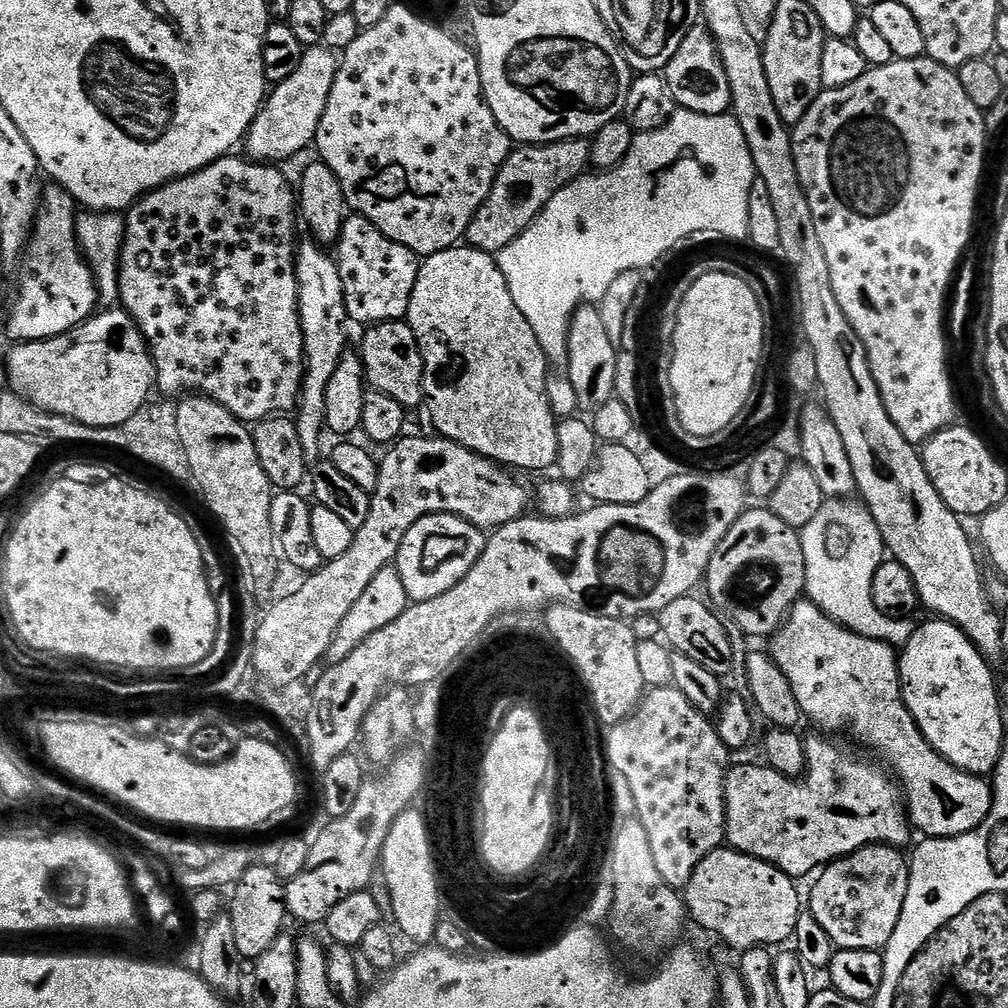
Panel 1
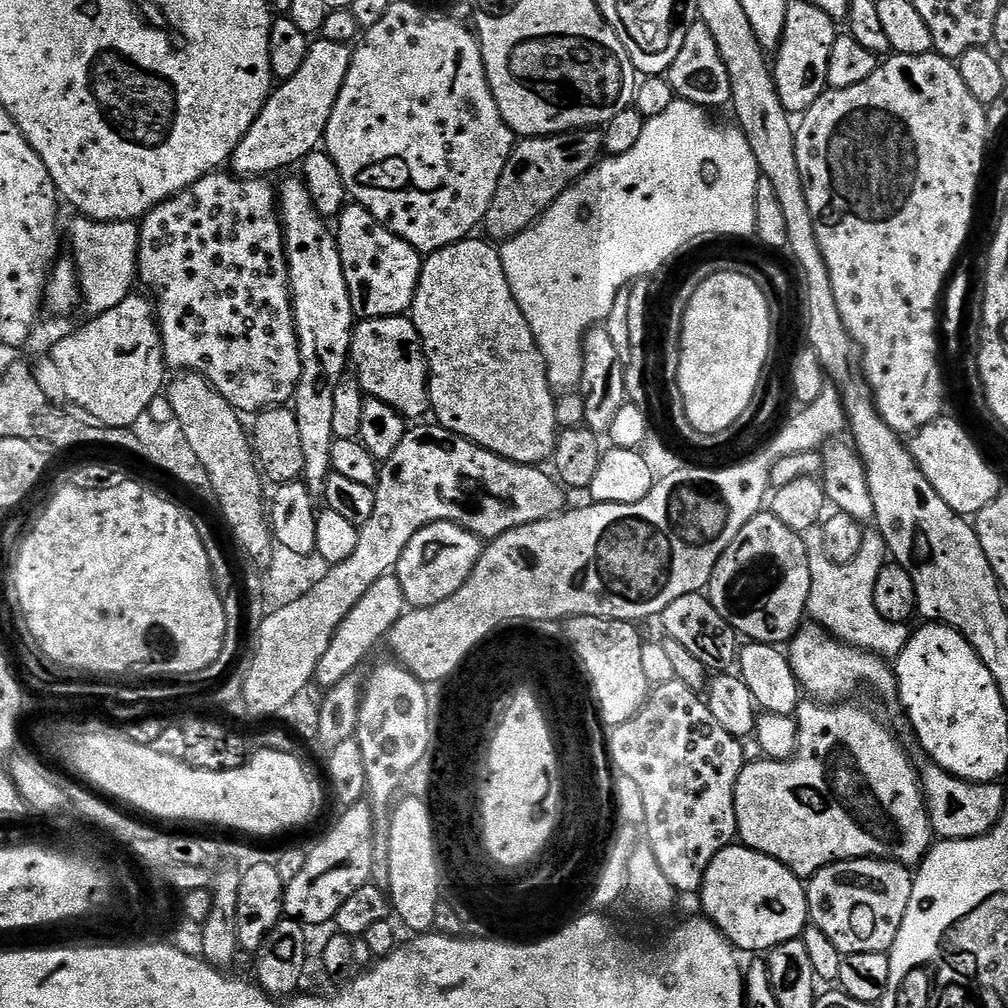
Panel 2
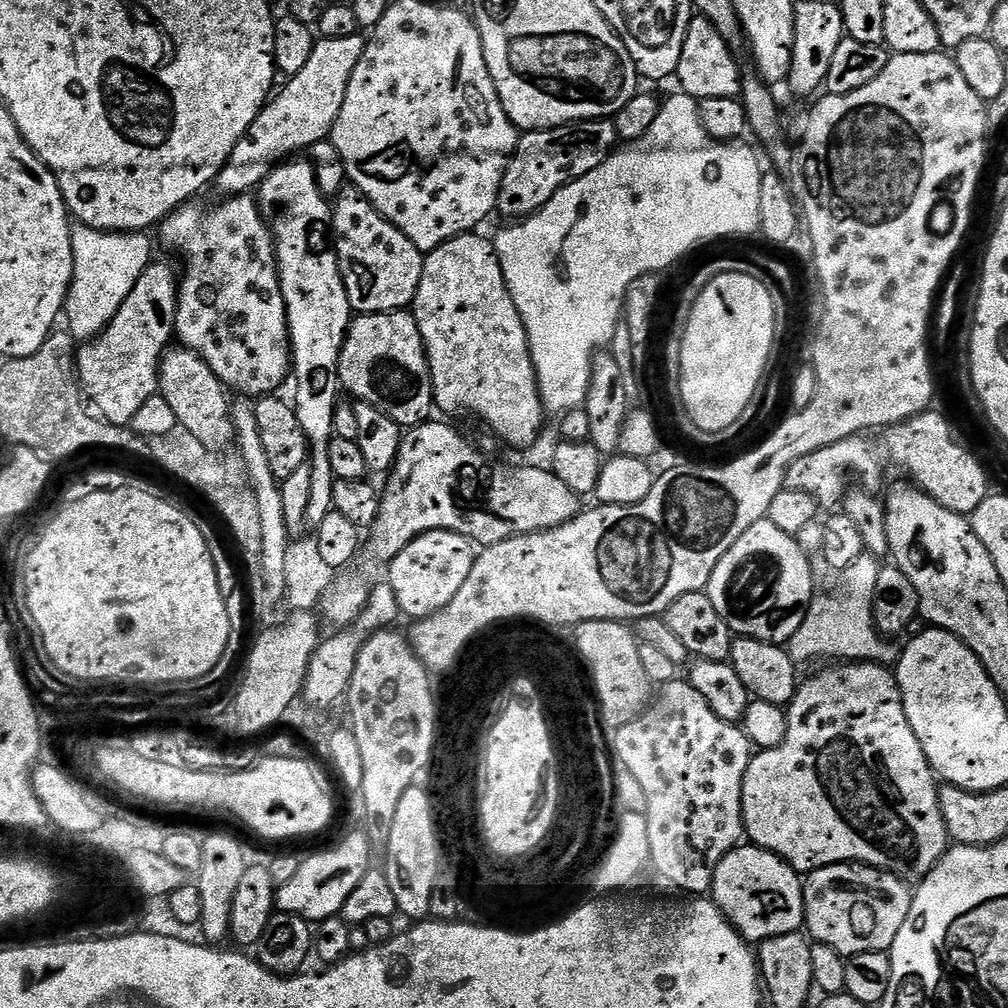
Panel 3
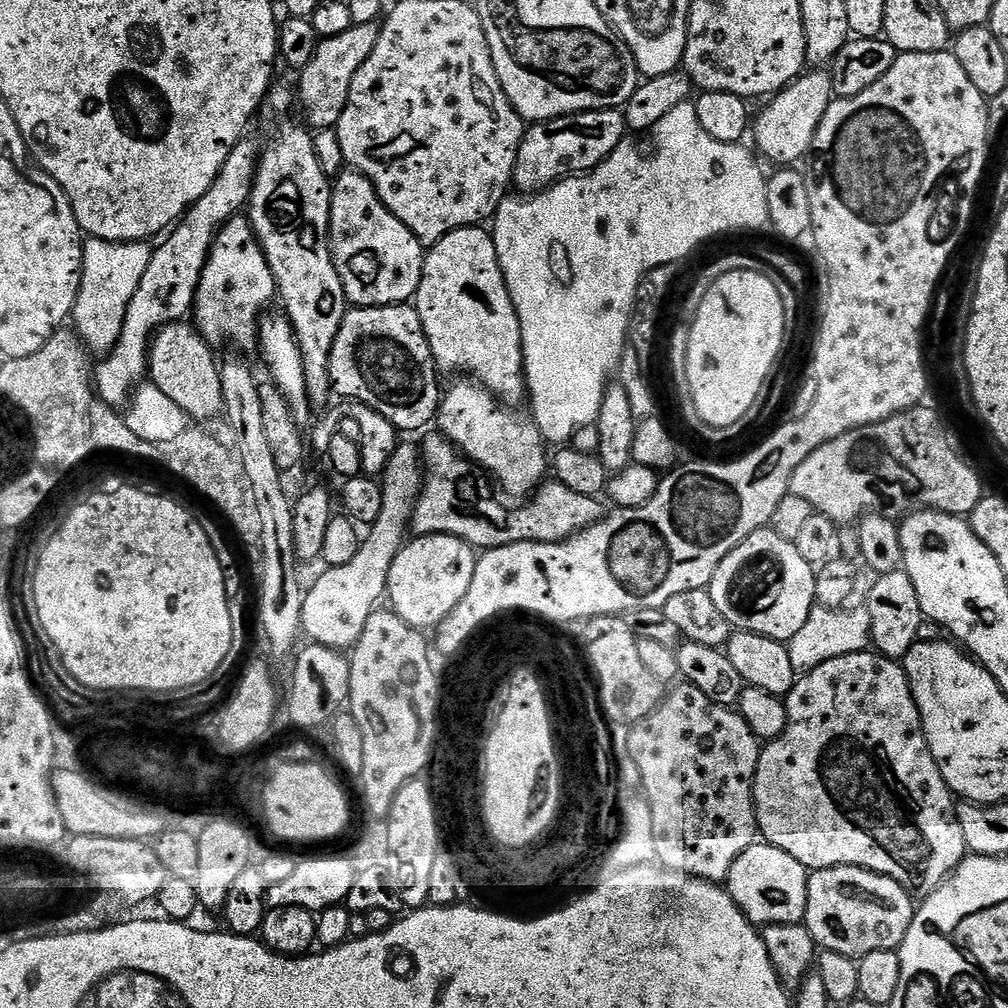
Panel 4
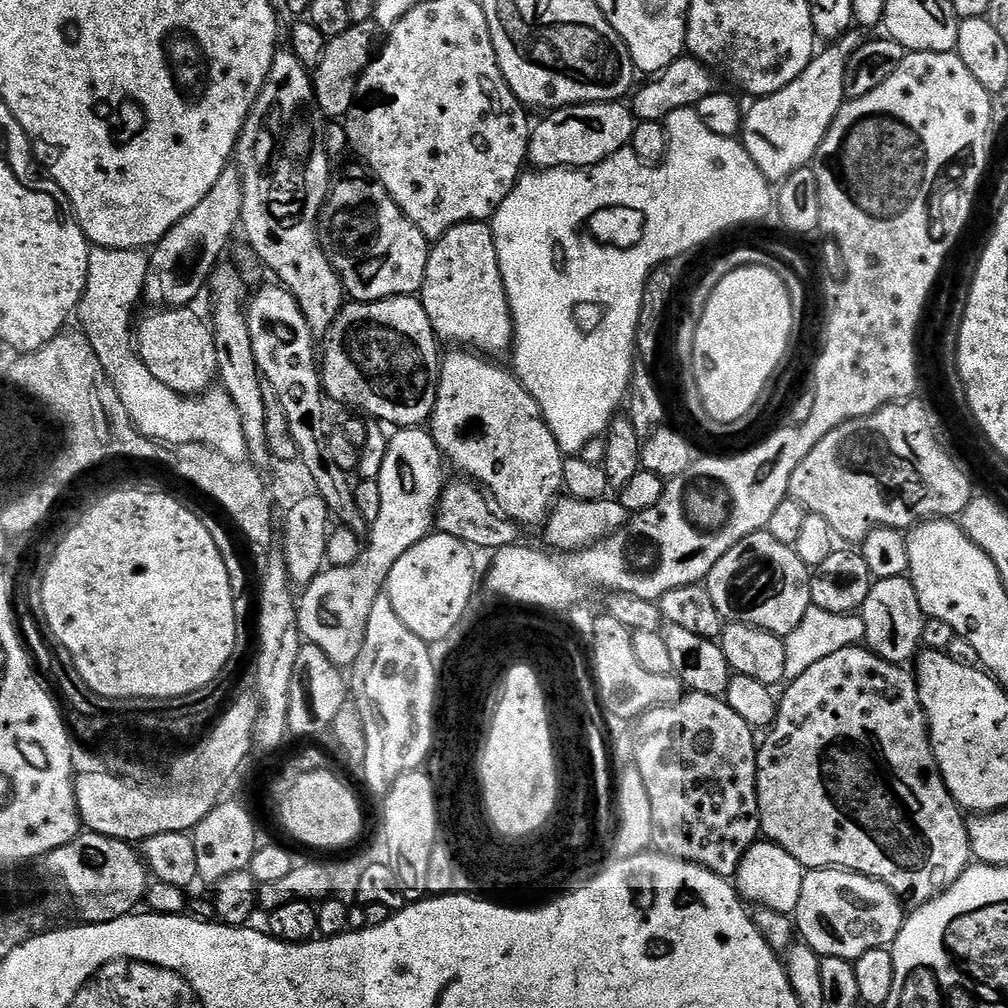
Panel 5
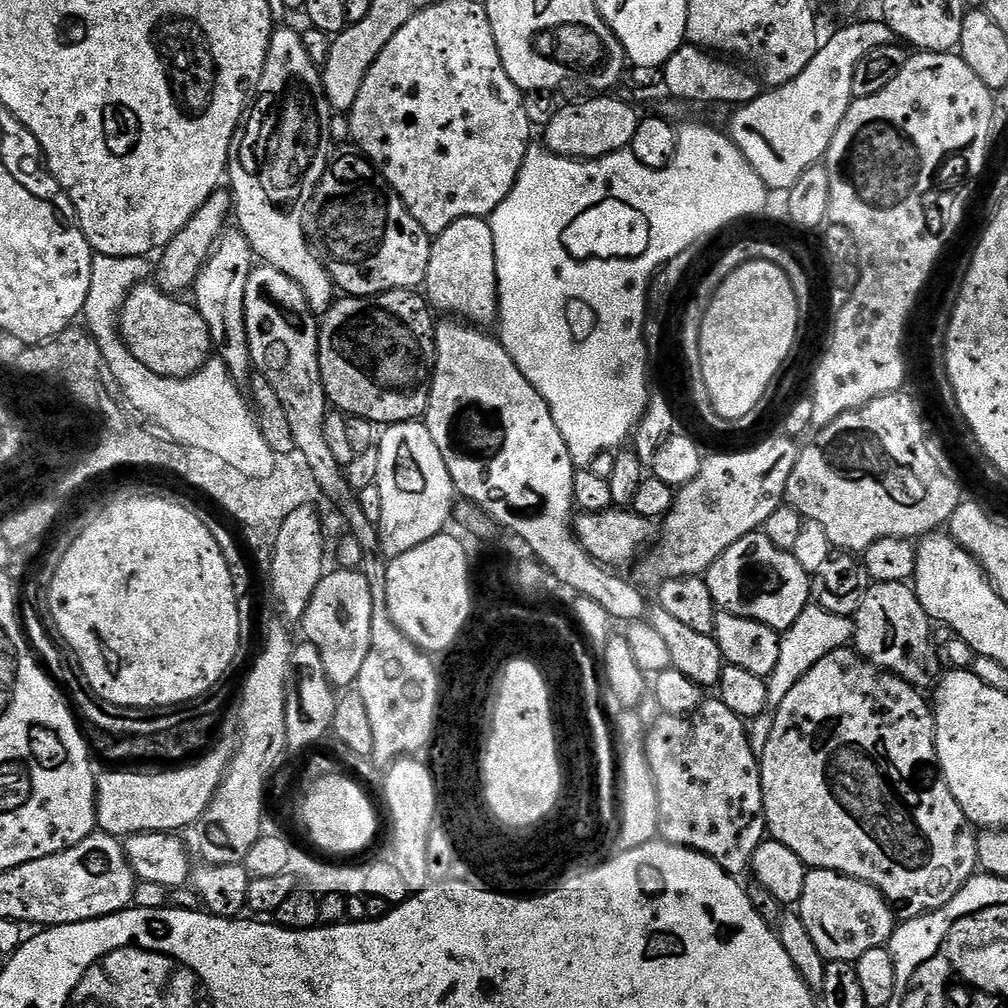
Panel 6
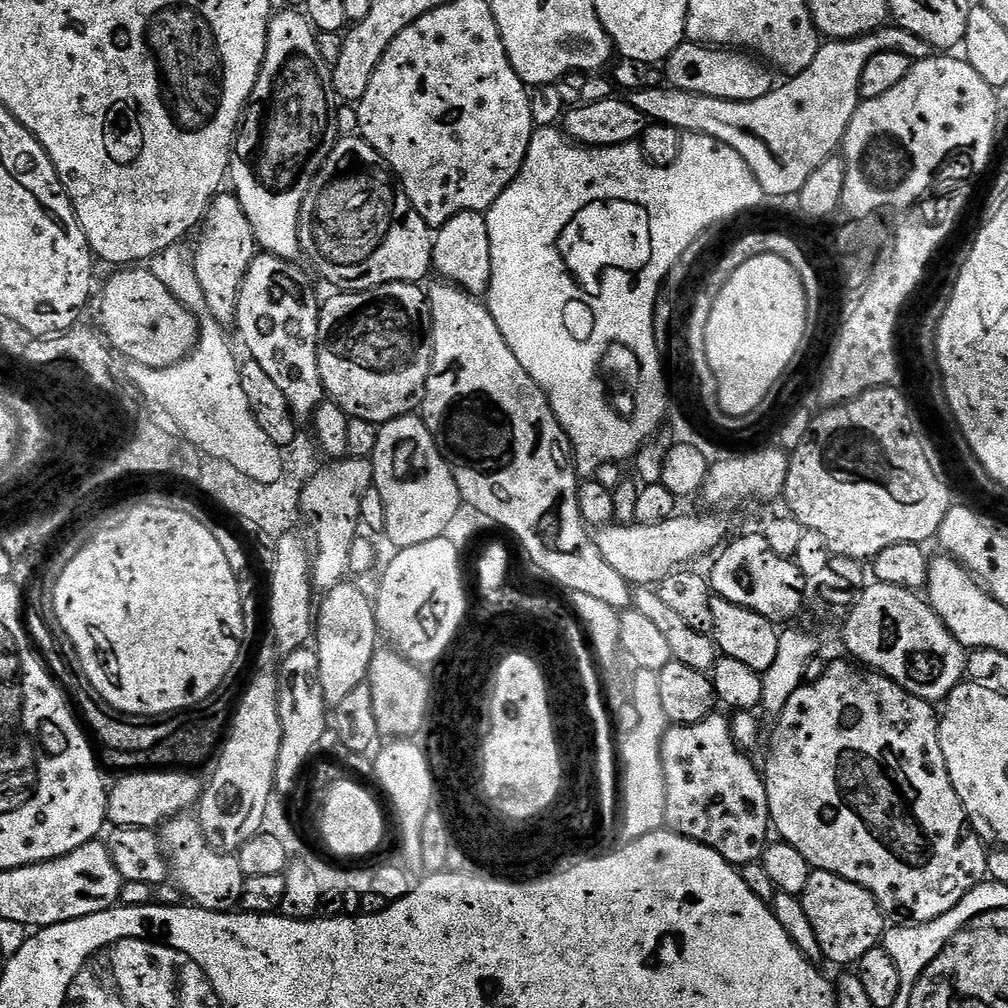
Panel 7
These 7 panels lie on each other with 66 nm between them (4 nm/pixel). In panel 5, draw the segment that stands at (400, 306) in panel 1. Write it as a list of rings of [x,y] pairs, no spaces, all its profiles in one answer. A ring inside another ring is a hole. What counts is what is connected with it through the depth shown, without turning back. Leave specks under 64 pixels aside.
[[[355,163],[329,183],[328,198],[318,221],[320,244],[353,301],[415,296],[426,278],[430,241],[402,214],[367,167]]]

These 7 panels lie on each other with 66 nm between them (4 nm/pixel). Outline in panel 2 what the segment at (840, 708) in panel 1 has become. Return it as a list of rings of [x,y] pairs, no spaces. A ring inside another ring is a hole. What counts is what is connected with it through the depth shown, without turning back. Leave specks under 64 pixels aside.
[[[815,622],[805,623],[792,637],[786,648],[786,655],[801,689],[813,700],[825,704],[844,702],[855,697],[852,695],[863,684],[873,688],[884,700],[897,699],[896,673],[889,665],[888,668],[884,665],[887,663],[881,657],[875,656],[873,652],[864,652],[860,648],[851,648],[850,645],[843,644]],[[931,762],[922,768],[924,801],[932,818],[932,830],[937,837],[945,840],[969,840],[989,832],[998,822],[1006,806],[1003,783],[975,784],[957,776],[951,776]]]

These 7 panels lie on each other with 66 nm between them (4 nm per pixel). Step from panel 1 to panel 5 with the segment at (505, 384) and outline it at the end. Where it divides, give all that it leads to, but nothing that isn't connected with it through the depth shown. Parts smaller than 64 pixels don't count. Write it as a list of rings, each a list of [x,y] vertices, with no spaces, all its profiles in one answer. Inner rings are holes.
[[[487,223],[459,224],[431,245],[426,278],[418,295],[430,318],[430,326],[434,326],[441,341],[449,340],[452,346],[463,346],[465,349],[475,350],[492,358],[496,358],[499,352],[507,353],[511,349],[512,311],[508,305],[506,286],[498,262],[496,239],[492,237],[492,229]]]

